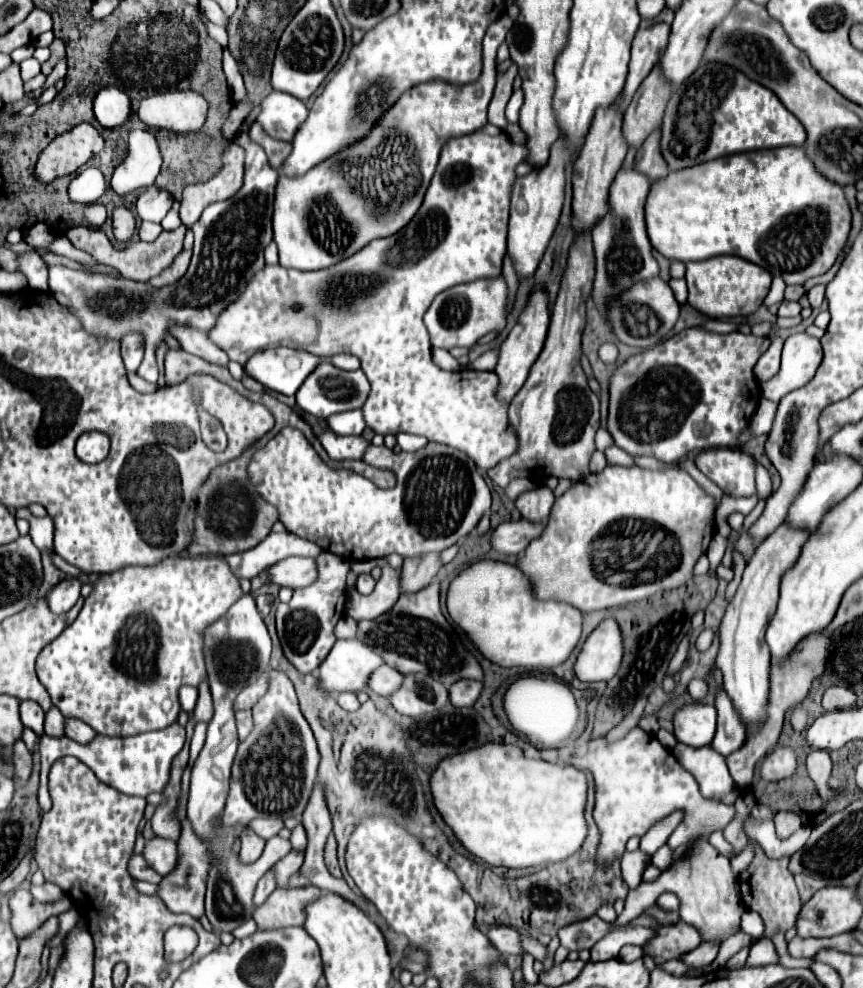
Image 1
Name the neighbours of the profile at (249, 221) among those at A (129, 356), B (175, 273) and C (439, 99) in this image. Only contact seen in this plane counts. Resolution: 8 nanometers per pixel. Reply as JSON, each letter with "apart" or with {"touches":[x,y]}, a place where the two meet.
{"A":{"touches":[144,344]},"B":{"touches":[176,280]},"C":{"touches":[273,207]}}

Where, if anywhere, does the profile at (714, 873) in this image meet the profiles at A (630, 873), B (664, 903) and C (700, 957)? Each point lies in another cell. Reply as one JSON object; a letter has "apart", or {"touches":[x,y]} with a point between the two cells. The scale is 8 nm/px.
{"A":{"touches":[637,886]},"B":{"touches":[671,892]},"C":{"touches":[711,940]}}

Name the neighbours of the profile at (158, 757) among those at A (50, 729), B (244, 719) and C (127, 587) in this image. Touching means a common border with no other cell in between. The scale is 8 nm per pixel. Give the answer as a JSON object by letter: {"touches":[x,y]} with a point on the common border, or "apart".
{"A":{"touches":[53,736]},"B":"apart","C":{"touches":[137,733]}}

